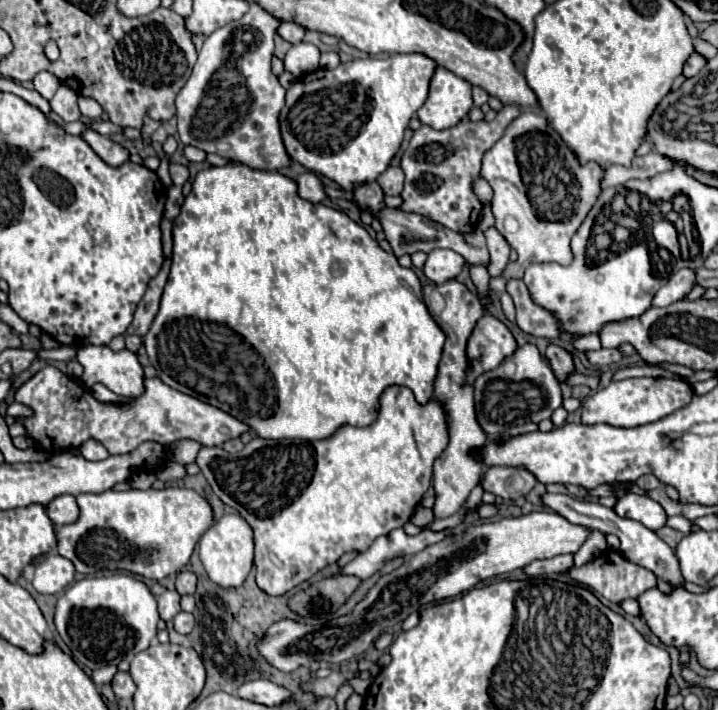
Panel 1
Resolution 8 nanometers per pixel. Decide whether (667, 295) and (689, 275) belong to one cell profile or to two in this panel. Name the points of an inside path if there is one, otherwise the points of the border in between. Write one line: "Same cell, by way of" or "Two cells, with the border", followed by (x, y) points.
Same cell, by way of (678, 288)

